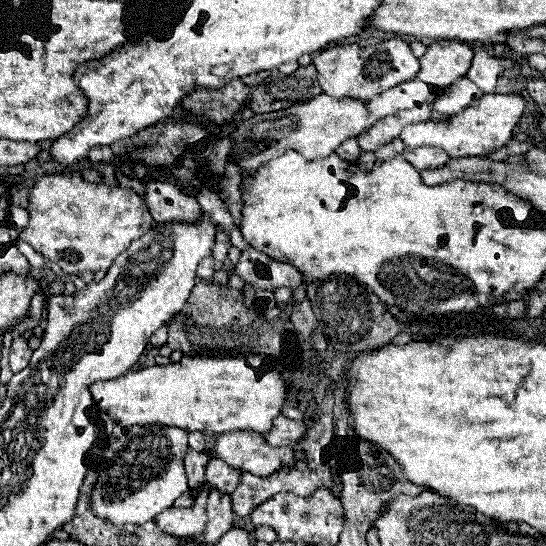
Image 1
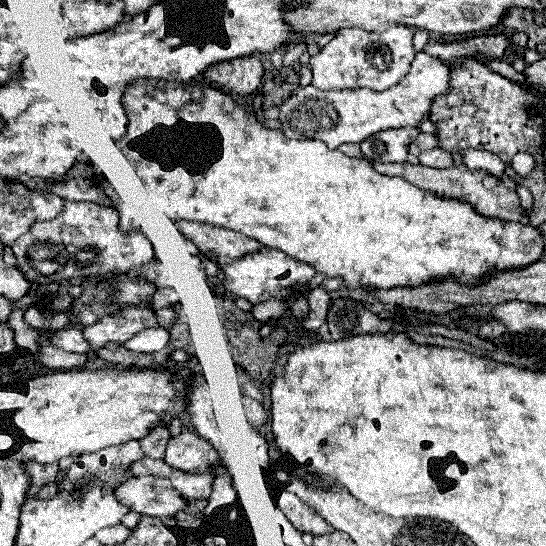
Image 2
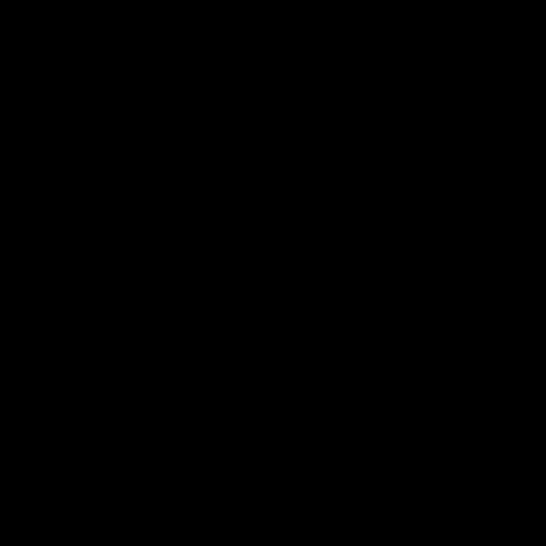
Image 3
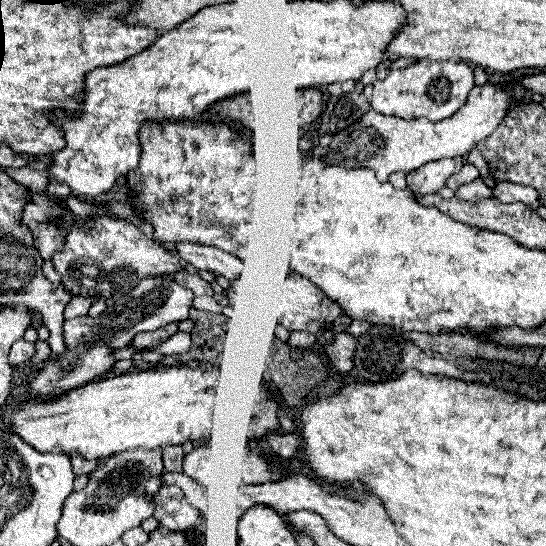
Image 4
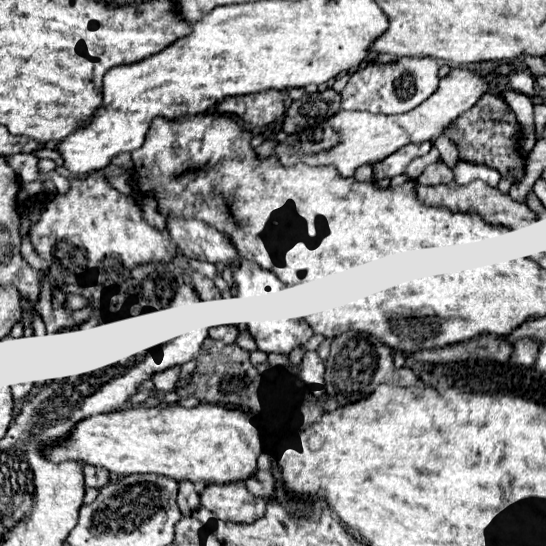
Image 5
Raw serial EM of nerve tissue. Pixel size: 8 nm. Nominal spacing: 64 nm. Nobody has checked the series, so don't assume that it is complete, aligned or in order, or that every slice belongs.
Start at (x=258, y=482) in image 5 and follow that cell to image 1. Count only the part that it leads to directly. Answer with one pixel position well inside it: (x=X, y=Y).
(x=285, y=431)

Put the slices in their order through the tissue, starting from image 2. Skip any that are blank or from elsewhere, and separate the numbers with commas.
2, 4, 5, 1

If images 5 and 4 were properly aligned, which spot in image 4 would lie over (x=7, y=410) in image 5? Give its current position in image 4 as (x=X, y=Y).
(x=3, y=385)

